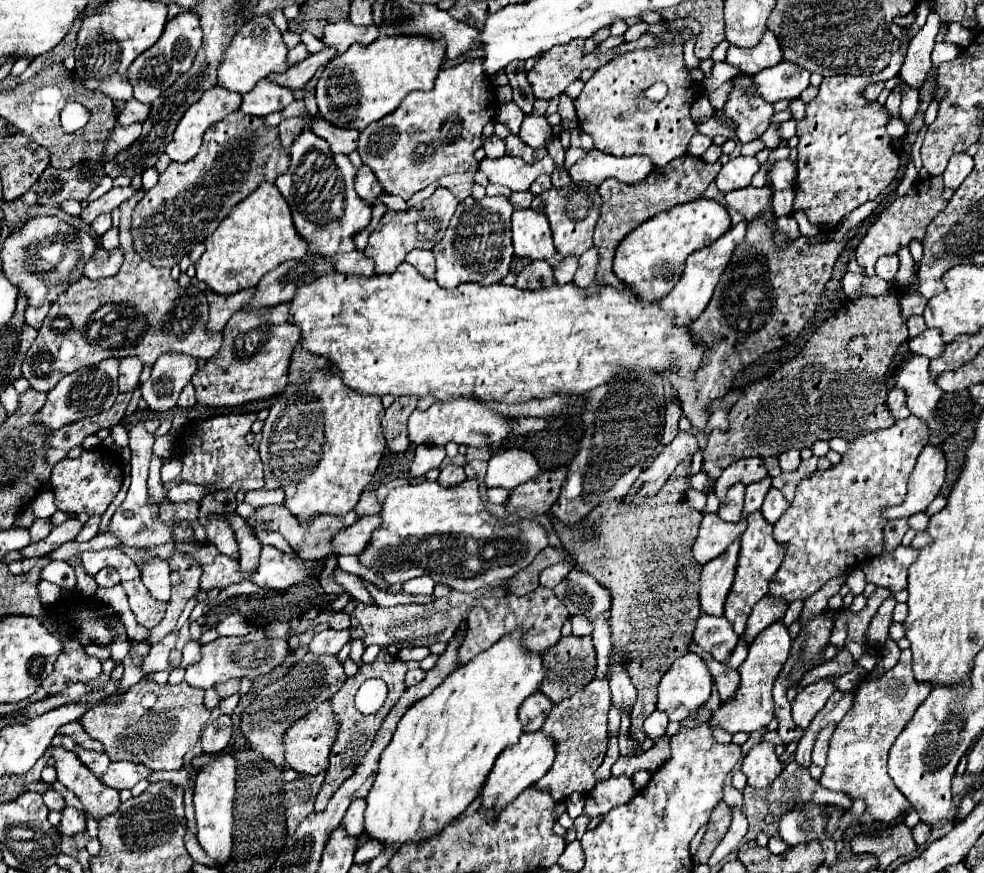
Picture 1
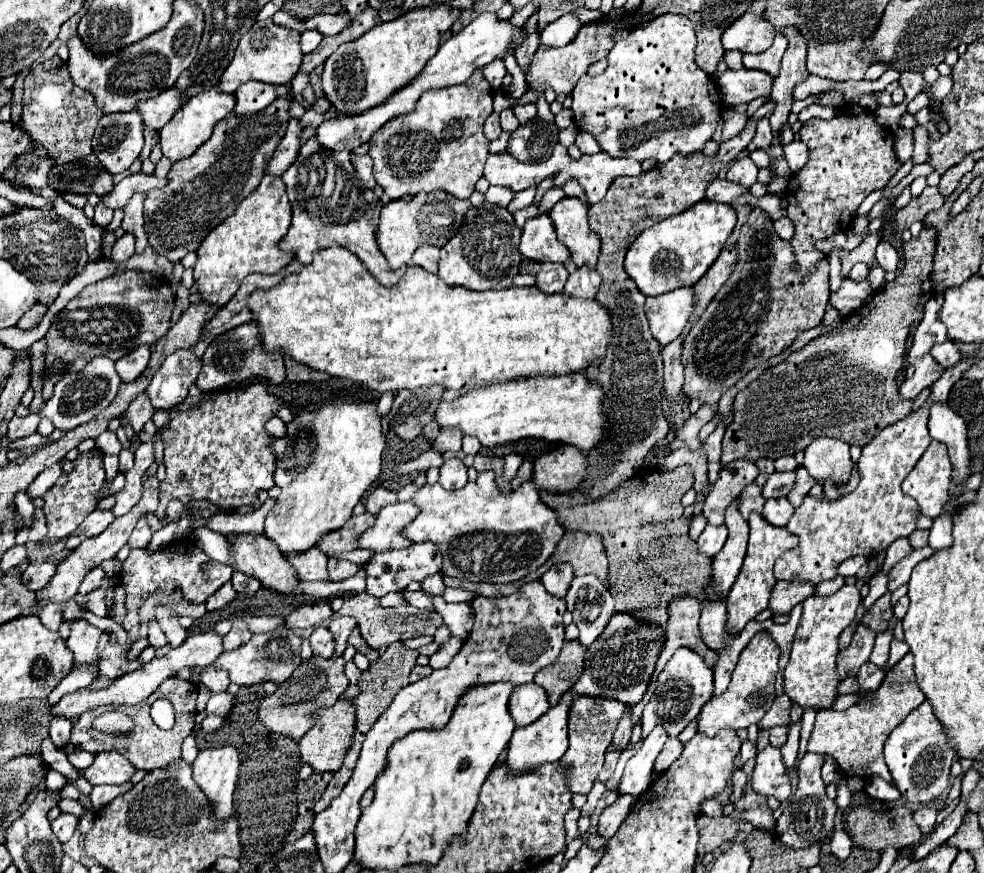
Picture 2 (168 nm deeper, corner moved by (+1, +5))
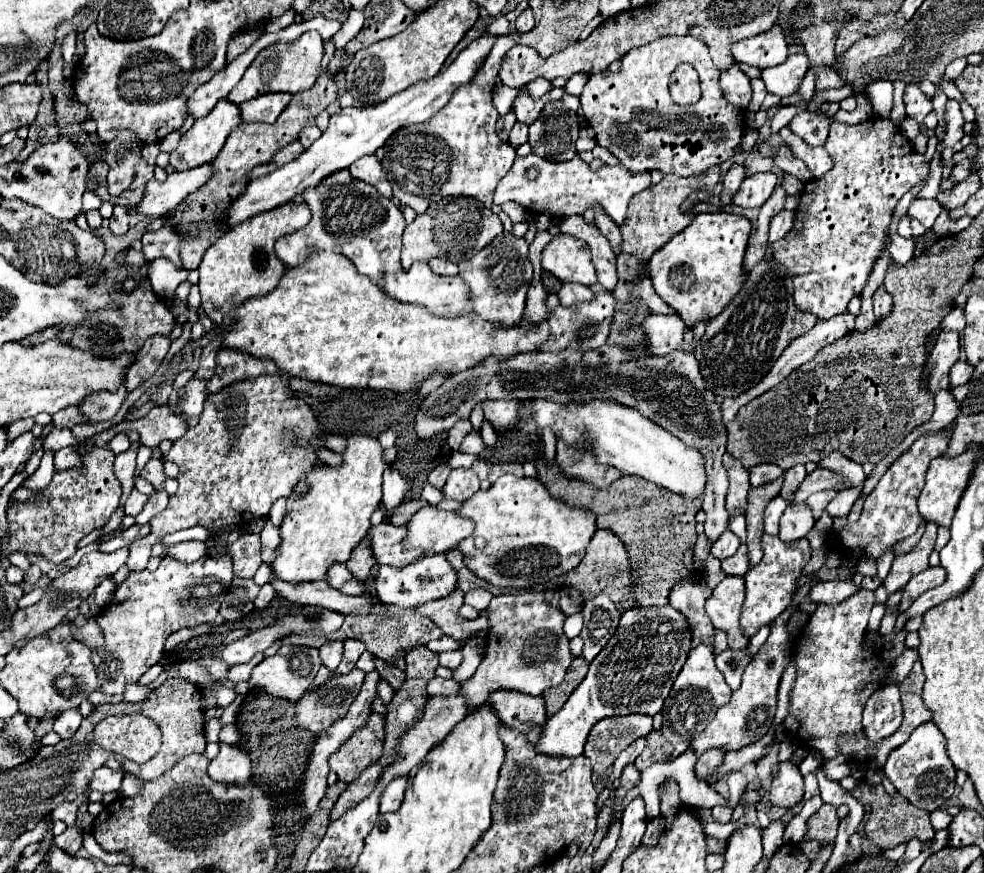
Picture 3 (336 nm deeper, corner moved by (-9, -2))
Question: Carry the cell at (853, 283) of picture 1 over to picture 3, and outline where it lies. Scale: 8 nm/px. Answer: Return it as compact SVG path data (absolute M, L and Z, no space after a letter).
M882 285L876 289L872 301L874 301L874 315L876 315L876 319L888 317L888 313L892 311L892 297Z

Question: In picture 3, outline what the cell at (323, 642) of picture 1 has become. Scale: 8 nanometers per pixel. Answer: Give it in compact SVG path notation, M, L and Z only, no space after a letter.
M328 641L320 647L322 665L326 665L330 671L334 671L342 661L342 641Z

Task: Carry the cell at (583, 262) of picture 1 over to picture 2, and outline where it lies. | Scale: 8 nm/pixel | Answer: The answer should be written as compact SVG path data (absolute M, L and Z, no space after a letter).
M578 268L574 274L568 276L564 286L564 294L572 298L596 298L602 284L602 276L590 268Z

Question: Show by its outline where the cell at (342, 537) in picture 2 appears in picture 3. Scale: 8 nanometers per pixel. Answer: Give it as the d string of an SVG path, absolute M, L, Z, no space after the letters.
M386 521L370 527L370 531L368 531L370 551L378 565L402 567L418 557L418 551L406 551L404 547L400 547L402 535L406 535L404 527L396 527Z

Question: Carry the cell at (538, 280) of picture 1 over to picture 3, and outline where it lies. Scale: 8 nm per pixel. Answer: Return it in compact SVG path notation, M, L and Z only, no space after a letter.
M562 283L562 287L558 289L556 295L558 295L562 307L570 307L574 303L594 297L594 293L586 285L580 285L580 283Z

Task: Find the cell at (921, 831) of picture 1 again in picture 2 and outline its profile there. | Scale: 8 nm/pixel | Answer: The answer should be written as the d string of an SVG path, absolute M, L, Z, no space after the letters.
M920 806L914 812L914 820L918 822L918 826L920 826L920 830L922 830L924 836L928 836L934 830L934 826L936 826L936 814L938 814L938 810L932 808L932 806Z

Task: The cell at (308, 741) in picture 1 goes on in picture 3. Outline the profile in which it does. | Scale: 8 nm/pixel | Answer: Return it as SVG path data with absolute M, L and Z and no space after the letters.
M378 713L368 717L368 723L352 733L348 741L340 745L340 749L330 755L328 765L338 775L340 781L352 783L368 765L370 761L382 755L382 741L384 741L384 719Z

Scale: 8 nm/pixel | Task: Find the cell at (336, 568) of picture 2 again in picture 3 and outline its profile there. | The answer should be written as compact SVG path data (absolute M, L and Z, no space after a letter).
M362 539L362 543L358 543L358 547L352 551L350 559L346 561L346 567L350 569L354 579L364 583L366 577L370 575L372 565L374 565L374 557L370 555L370 543L364 543L364 539Z

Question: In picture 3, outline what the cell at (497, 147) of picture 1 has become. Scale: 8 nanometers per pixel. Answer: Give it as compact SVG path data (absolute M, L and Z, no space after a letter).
M510 111L510 113L506 113L506 115L502 115L500 119L498 119L498 123L496 123L496 133L498 133L498 137L502 139L502 141L506 141L508 139L508 135L510 135L510 129L512 129L512 125L516 123L516 115Z

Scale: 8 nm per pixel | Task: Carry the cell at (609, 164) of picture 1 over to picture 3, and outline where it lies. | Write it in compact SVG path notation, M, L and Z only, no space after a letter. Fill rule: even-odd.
M526 155L522 159L516 159L512 169L502 177L502 181L494 191L494 203L500 205L504 201L516 201L528 213L534 215L548 213L556 219L568 215L582 215L584 209L598 203L612 217L612 221L622 225L622 221L626 219L628 201L632 199L632 195L644 191L648 185L650 185L650 173L646 171L632 173L626 171L626 167L622 165L614 167L602 165L598 171L590 171L588 164L578 155L566 163L550 163L538 155ZM530 167L536 167L536 179L530 179L528 175Z

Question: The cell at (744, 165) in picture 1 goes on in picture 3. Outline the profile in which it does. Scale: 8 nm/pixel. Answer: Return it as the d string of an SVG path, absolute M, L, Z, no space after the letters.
M754 173L742 181L732 203L740 207L762 207L766 199L772 195L774 185L776 185L774 173Z

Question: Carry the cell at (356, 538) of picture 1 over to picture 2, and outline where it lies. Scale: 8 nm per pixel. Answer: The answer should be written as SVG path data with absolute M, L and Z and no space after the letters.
M412 500L390 504L388 508L382 508L376 516L376 524L360 536L358 544L372 552L408 548L414 542L408 540L402 534L402 530L418 516L418 512L420 512L420 508L416 508L416 504L412 504Z

